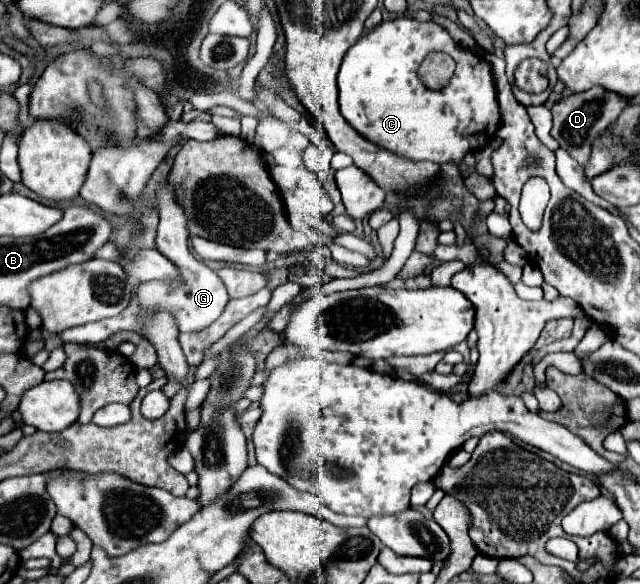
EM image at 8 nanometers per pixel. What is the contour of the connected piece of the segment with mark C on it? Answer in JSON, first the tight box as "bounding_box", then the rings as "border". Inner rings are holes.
{"bounding_box":[339,17,499,163],"border":[[[399,17],[393,21],[385,21],[375,27],[371,33],[363,35],[345,55],[341,71],[339,71],[339,107],[341,115],[349,121],[353,129],[357,129],[363,137],[373,141],[375,145],[413,159],[413,161],[433,161],[433,163],[459,163],[467,153],[475,153],[479,147],[487,145],[495,131],[499,129],[499,103],[493,87],[493,73],[487,61],[459,47],[449,33],[435,23],[421,23],[411,17]],[[431,51],[443,51],[453,57],[457,63],[455,75],[449,85],[441,91],[429,91],[417,79],[417,67]]]}

